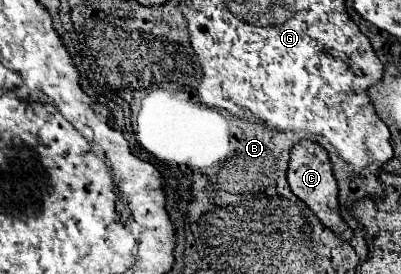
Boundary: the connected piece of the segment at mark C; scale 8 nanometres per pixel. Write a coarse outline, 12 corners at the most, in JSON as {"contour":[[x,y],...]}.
{"contour":[[314,141],[290,151],[288,183],[318,219],[352,237],[338,213],[330,155]]}

